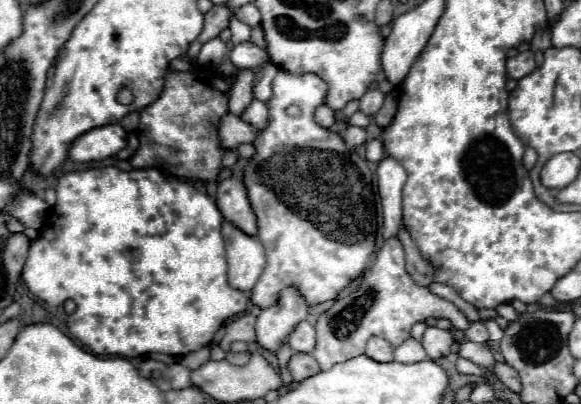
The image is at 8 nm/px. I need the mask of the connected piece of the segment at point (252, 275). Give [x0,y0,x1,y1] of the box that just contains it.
[221,220,265,292]

